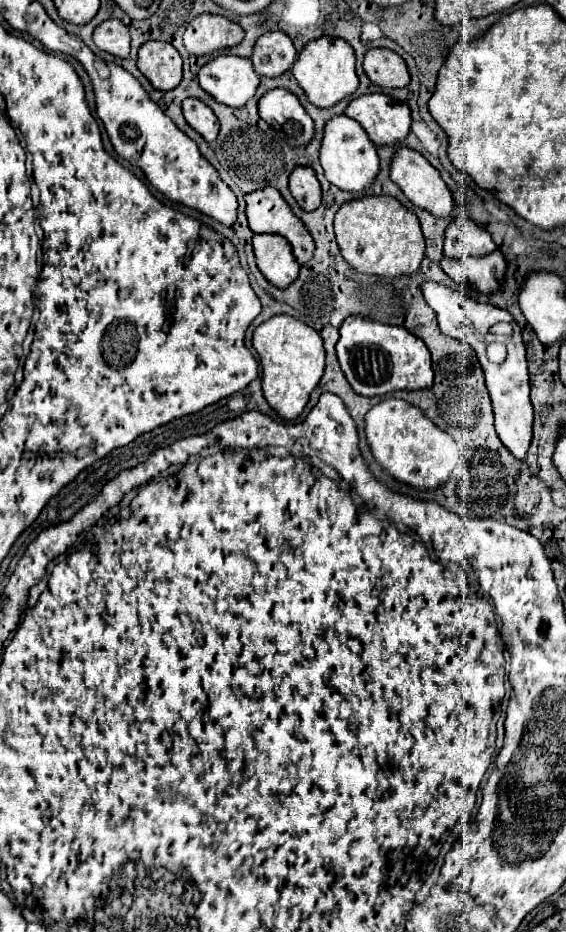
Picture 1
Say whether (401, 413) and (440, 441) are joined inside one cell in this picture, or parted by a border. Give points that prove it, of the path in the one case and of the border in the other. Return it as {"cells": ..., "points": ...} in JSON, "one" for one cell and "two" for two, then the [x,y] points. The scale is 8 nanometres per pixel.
{"cells":"one","points":[[418,428]]}

